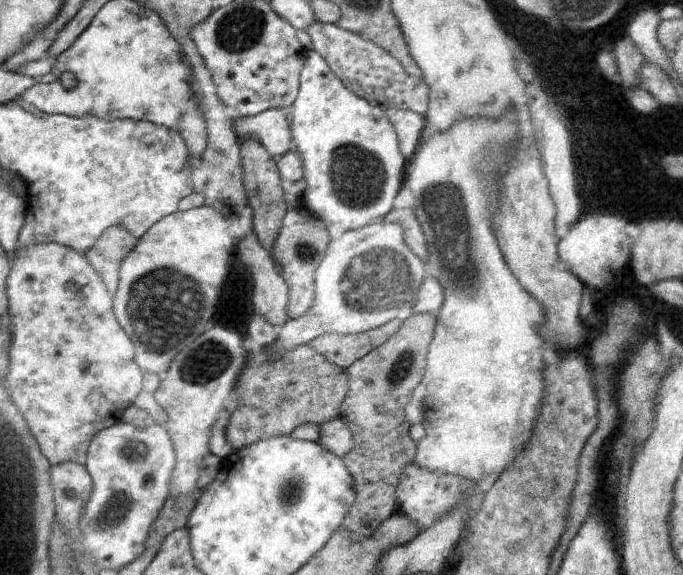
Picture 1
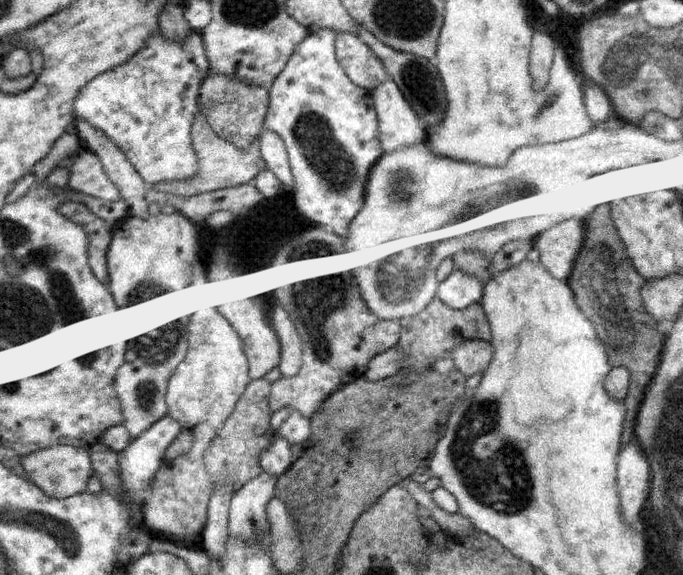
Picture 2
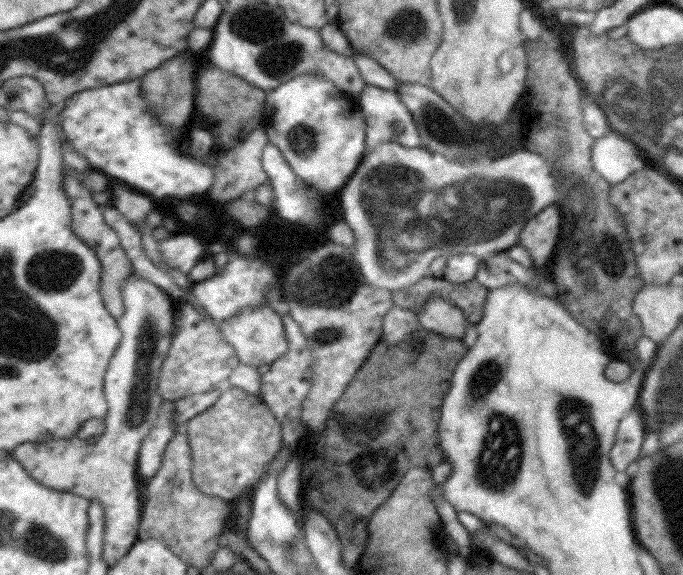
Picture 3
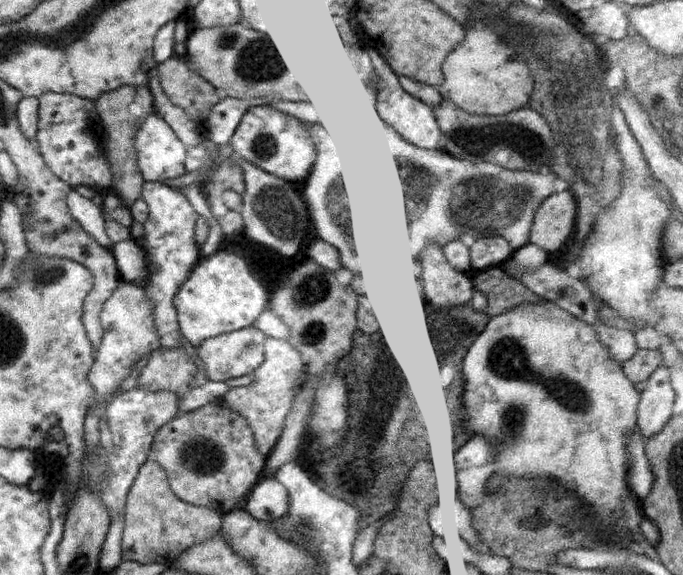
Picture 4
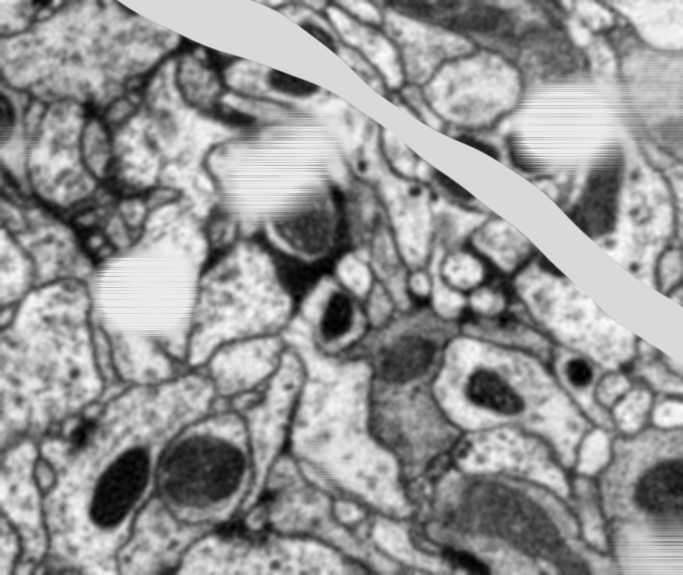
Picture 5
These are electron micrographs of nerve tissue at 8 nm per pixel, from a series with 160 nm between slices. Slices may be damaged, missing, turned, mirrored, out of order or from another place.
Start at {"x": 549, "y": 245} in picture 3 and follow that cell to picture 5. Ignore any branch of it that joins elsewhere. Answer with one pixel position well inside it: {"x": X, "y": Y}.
{"x": 505, "y": 244}

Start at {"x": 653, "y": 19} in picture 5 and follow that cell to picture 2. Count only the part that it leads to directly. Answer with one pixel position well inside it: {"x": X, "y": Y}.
{"x": 661, "y": 10}

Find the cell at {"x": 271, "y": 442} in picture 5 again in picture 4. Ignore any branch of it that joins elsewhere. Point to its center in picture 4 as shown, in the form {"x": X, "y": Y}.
{"x": 263, "y": 403}

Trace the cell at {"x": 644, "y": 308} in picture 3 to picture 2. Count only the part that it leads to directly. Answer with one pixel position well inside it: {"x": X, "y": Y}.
{"x": 664, "y": 296}

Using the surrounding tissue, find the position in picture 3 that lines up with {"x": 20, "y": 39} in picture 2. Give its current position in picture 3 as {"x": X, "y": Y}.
{"x": 24, "y": 50}

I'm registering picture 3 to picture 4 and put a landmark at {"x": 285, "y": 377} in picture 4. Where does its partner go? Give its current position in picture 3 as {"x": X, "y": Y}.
{"x": 308, "y": 370}

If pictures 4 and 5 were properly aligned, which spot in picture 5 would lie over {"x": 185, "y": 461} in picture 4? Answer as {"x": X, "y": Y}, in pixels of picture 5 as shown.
{"x": 195, "y": 475}

